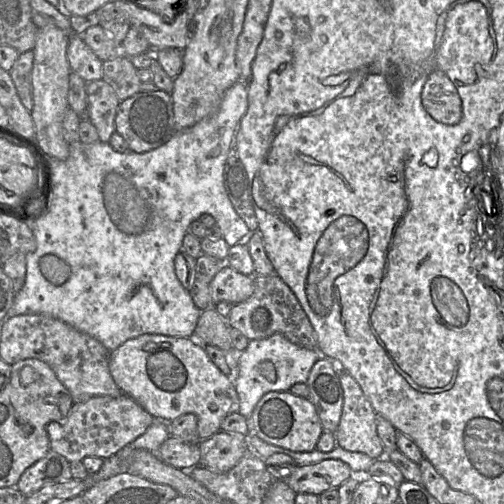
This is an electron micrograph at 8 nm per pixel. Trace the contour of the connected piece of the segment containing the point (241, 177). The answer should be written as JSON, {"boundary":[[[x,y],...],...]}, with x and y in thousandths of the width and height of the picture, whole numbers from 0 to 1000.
{"boundary":[[[458,292],[444,331],[444,369],[470,425],[498,460],[512,458],[496,363],[466,292]]]}

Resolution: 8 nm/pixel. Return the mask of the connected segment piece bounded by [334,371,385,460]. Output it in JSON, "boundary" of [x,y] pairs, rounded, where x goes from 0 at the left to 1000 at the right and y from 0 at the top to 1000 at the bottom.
{"boundary":[[[675,736],[681,772],[681,812],[673,843],[663,857],[667,885],[714,897],[742,913],[764,907],[764,891],[748,861],[748,821],[722,780],[688,738]]]}

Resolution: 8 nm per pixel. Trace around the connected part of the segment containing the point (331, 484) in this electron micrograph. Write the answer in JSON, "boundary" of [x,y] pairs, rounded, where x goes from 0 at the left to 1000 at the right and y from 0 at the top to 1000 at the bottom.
{"boundary":[[[645,911],[613,923],[589,923],[567,954],[587,978],[637,982],[655,970],[671,970],[702,942],[692,925],[677,913]]]}

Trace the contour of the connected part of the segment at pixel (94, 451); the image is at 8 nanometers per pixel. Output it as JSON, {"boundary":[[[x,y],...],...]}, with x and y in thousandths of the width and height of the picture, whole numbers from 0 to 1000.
{"boundary":[[[248,782],[234,788],[188,786],[169,798],[147,800],[129,831],[93,843],[99,891],[139,919],[179,905],[212,911],[286,861],[308,833]]]}

